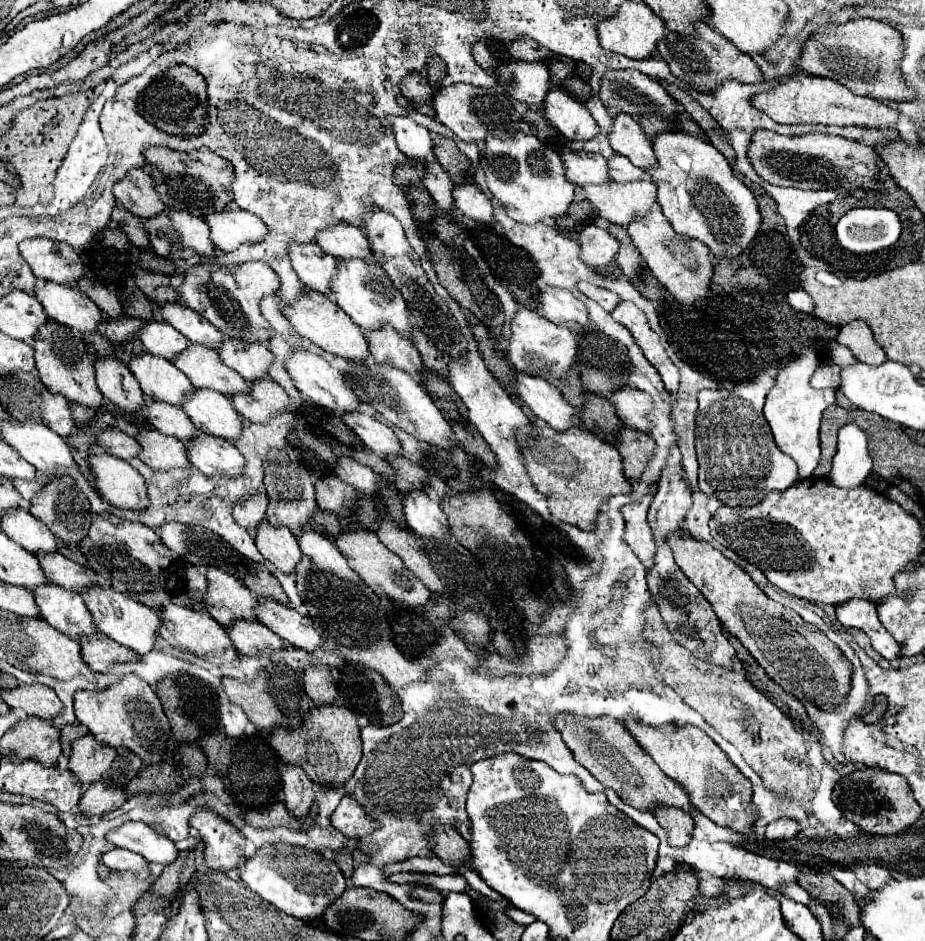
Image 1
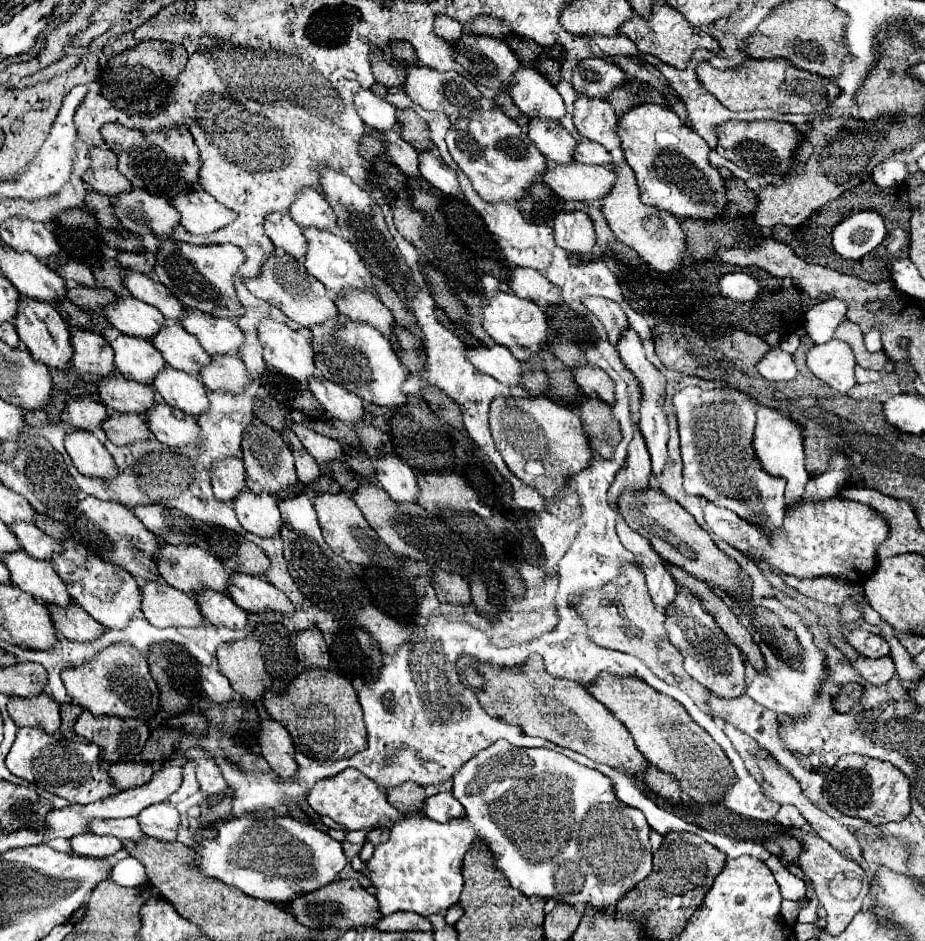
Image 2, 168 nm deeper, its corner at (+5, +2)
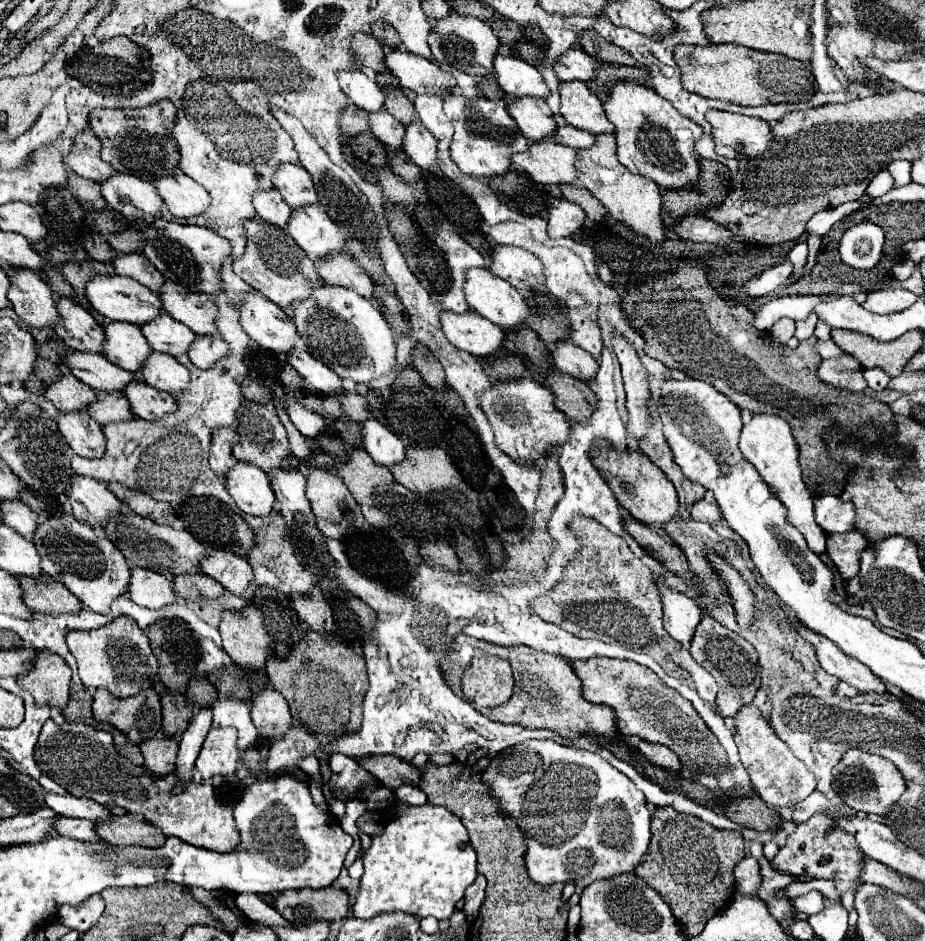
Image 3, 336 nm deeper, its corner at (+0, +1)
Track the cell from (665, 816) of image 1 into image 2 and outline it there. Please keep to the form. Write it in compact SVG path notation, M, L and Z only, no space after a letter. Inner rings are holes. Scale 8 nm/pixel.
M648 768L648 772L644 772L644 782L650 788L650 792L662 796L668 802L680 804L680 786L676 784L676 780L672 780L672 776L664 776L664 772L658 772L658 768Z

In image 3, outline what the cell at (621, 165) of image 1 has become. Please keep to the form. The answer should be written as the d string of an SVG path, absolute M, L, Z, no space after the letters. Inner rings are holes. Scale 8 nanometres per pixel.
M557 125L557 129L553 131L553 137L557 143L573 147L573 149L587 149L595 141L595 135L571 125Z

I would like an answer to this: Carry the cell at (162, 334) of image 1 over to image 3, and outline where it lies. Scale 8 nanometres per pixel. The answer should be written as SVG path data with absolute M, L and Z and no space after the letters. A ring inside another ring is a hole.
M93 273L91 279L85 285L85 297L89 299L91 307L113 321L129 321L135 325L143 325L145 321L151 321L161 313L161 301L159 295L153 293L149 287L141 285L139 281L123 275L99 275Z

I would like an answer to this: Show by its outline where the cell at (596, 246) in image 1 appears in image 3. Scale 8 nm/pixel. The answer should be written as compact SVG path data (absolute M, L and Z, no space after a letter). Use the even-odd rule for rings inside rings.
M557 199L549 205L549 219L547 219L547 233L549 237L571 237L577 229L581 229L585 221L585 213L577 203L567 199Z

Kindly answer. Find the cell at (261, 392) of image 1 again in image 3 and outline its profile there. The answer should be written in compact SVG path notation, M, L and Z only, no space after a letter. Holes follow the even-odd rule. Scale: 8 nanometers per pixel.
M197 335L193 345L189 345L189 359L199 369L209 369L215 361L219 361L227 353L227 343L221 337L203 337Z

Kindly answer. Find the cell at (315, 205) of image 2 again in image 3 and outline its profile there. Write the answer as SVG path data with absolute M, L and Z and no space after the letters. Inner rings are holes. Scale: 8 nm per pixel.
M281 163L273 175L273 185L281 191L283 199L291 207L317 203L313 181L309 173L297 163Z

